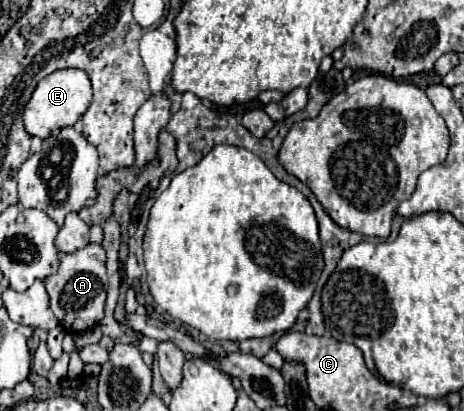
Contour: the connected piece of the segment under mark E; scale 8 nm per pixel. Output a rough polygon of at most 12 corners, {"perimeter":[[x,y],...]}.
{"perimeter":[[83,70],[45,76],[23,110],[41,140],[73,126],[93,100]]}

